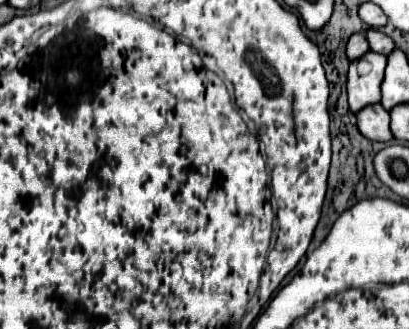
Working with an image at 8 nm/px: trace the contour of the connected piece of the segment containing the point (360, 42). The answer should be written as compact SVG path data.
M353 33L347 41L347 57L349 61L361 57L365 51L369 51L369 45L367 45L367 39L363 33Z

